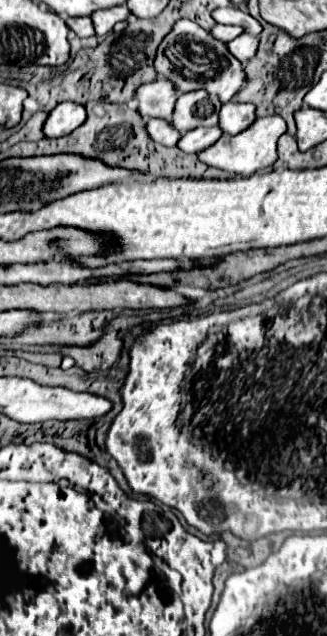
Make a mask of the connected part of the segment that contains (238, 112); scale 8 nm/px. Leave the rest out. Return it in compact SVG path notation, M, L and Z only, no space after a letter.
M227 102L221 108L219 114L219 128L227 134L237 134L247 130L255 122L255 106L253 104L239 104L239 102Z

